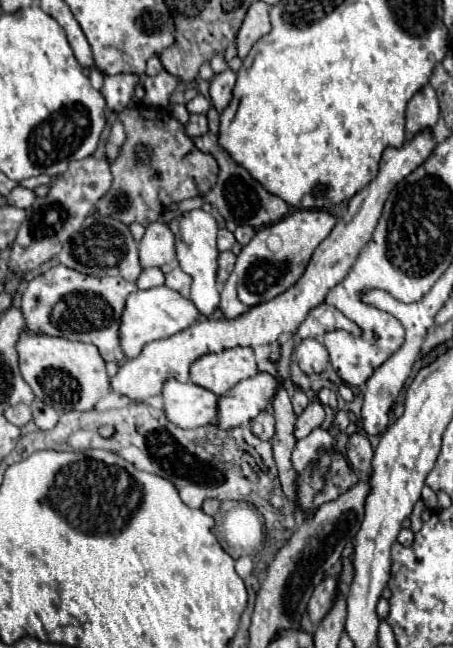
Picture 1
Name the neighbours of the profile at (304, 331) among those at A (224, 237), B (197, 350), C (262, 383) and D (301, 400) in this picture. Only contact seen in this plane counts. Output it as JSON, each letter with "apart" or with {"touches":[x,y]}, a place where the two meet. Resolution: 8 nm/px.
{"A":"apart","B":{"touches":[306,316]},"C":"apart","D":"apart"}

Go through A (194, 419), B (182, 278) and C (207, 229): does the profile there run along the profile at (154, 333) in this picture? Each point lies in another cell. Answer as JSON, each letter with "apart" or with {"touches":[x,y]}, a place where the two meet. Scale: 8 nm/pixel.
{"A":"apart","B":{"touches":[176,290]},"C":{"touches":[196,306]}}

